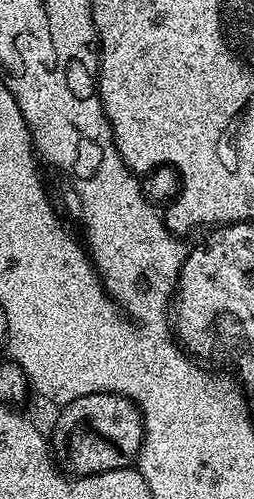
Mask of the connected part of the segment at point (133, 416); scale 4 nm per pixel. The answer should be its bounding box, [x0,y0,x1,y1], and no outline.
[49,393,143,477]

